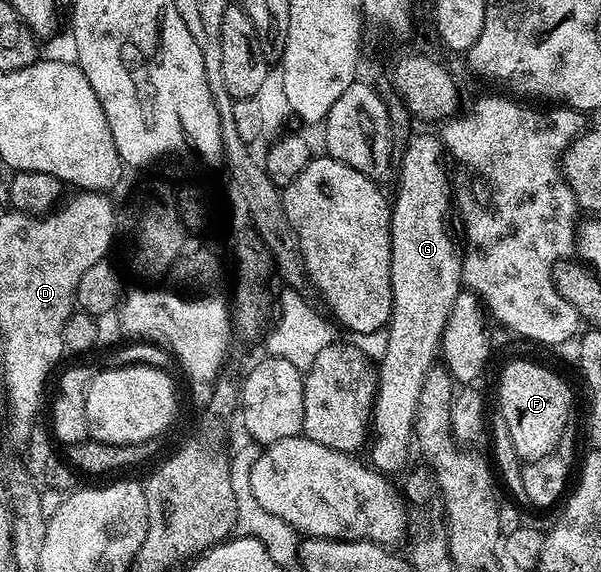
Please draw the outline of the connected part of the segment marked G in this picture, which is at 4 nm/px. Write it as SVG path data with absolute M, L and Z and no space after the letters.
M436 133L415 135L409 147L399 154L401 175L397 178L397 199L394 197L391 202L393 307L387 327L387 352L375 370L377 392L373 400L372 438L367 446L368 465L386 476L394 476L410 465L409 446L411 450L419 392L427 372L438 361L443 328L447 316L451 316L451 304L455 304L455 296L463 292L463 254L458 239L456 242L449 231L451 178L441 158L443 147Z

